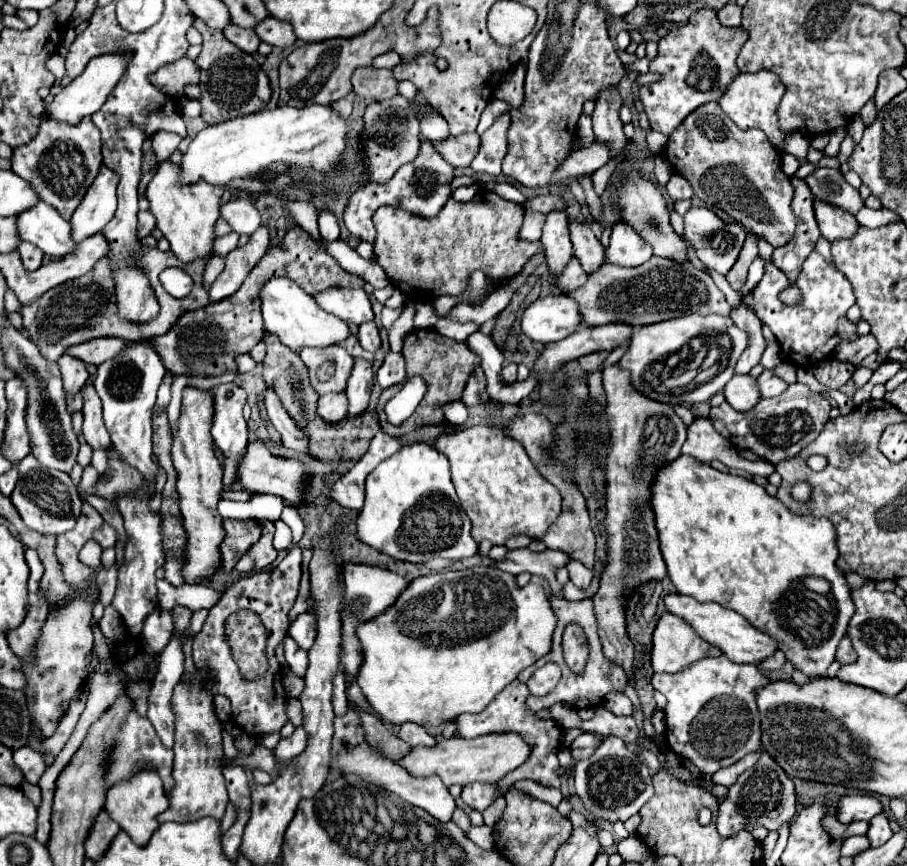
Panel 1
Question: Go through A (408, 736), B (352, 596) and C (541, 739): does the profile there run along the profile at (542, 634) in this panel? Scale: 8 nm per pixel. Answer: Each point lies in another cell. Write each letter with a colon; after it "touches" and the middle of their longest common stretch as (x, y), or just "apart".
A: touches (414, 722)
B: touches (369, 620)
C: touches (490, 701)

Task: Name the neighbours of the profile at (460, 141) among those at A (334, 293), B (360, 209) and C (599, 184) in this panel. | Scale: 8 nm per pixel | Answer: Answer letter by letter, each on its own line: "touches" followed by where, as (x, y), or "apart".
A: apart
B: touches (440, 154)
C: apart

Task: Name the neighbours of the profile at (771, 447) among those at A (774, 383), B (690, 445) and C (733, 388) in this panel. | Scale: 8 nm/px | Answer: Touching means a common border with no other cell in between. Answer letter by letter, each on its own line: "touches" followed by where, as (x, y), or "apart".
A: touches (778, 395)
B: touches (722, 434)
C: touches (741, 410)

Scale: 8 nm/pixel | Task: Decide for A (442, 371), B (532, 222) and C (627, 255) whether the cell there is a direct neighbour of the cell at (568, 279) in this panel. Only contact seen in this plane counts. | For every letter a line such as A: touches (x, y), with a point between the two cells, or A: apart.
A: apart
B: apart
C: apart

